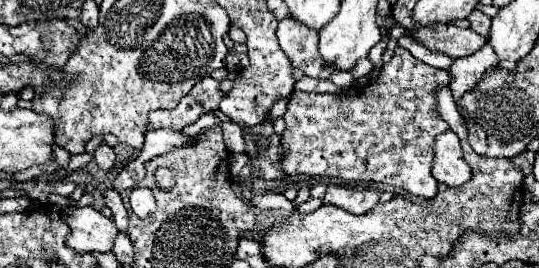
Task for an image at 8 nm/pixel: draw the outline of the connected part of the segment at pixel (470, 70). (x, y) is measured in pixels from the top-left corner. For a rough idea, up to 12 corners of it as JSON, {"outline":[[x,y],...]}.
{"outline":[[489,43],[479,53],[457,59],[453,99],[459,101],[479,83],[481,73],[497,65]]}

